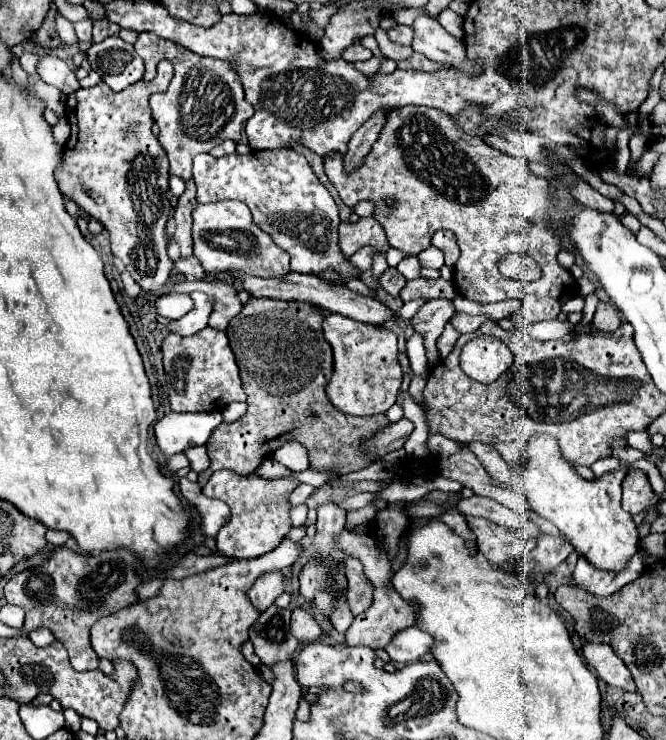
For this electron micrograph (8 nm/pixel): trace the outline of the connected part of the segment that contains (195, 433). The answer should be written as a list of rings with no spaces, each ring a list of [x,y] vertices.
[[[169,412],[155,424],[157,446],[165,456],[187,450],[189,446],[207,444],[211,432],[223,422],[221,412],[211,414],[177,414]]]

